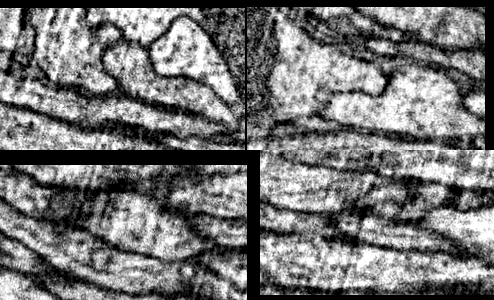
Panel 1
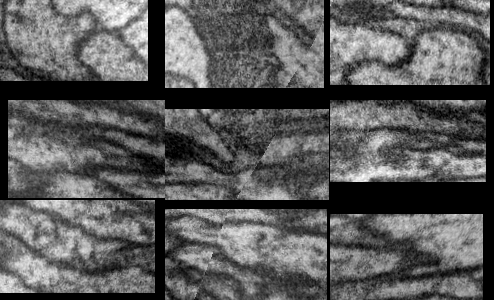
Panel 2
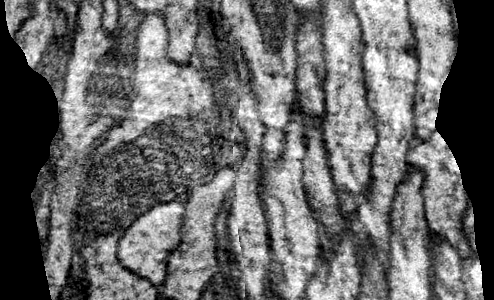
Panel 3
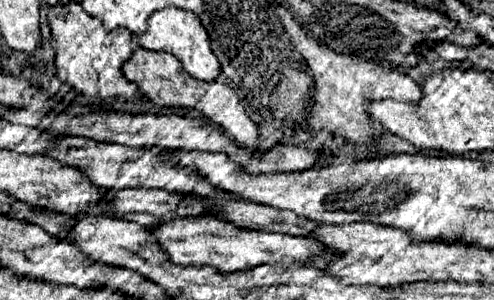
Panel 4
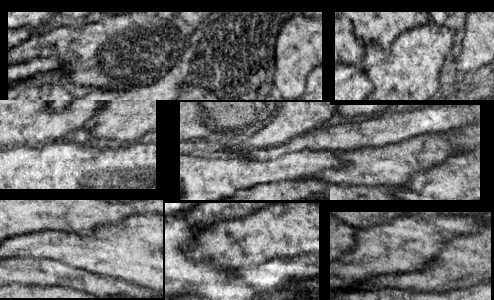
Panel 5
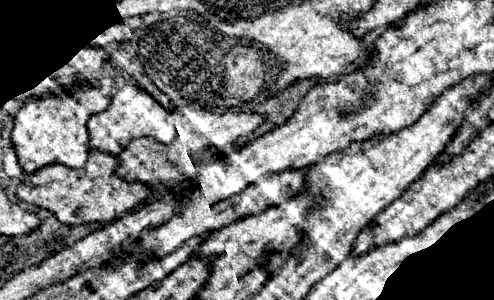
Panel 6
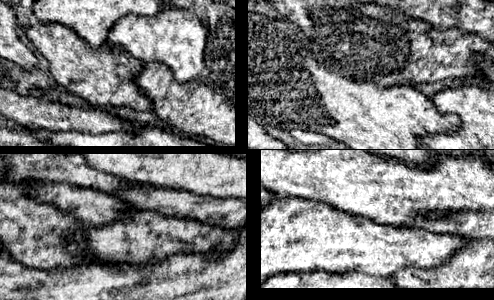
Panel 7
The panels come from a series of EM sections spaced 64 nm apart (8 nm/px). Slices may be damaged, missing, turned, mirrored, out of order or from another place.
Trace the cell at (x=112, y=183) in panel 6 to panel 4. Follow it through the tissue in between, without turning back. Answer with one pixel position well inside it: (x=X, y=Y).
(x=93, y=60)

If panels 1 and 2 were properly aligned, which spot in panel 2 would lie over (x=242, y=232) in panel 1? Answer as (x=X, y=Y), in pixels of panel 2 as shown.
(x=246, y=213)

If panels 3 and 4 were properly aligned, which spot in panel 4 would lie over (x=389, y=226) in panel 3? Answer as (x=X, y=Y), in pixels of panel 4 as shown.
(x=135, y=268)

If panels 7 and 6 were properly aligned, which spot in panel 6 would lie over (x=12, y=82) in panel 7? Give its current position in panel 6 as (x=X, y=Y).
(x=37, y=252)

